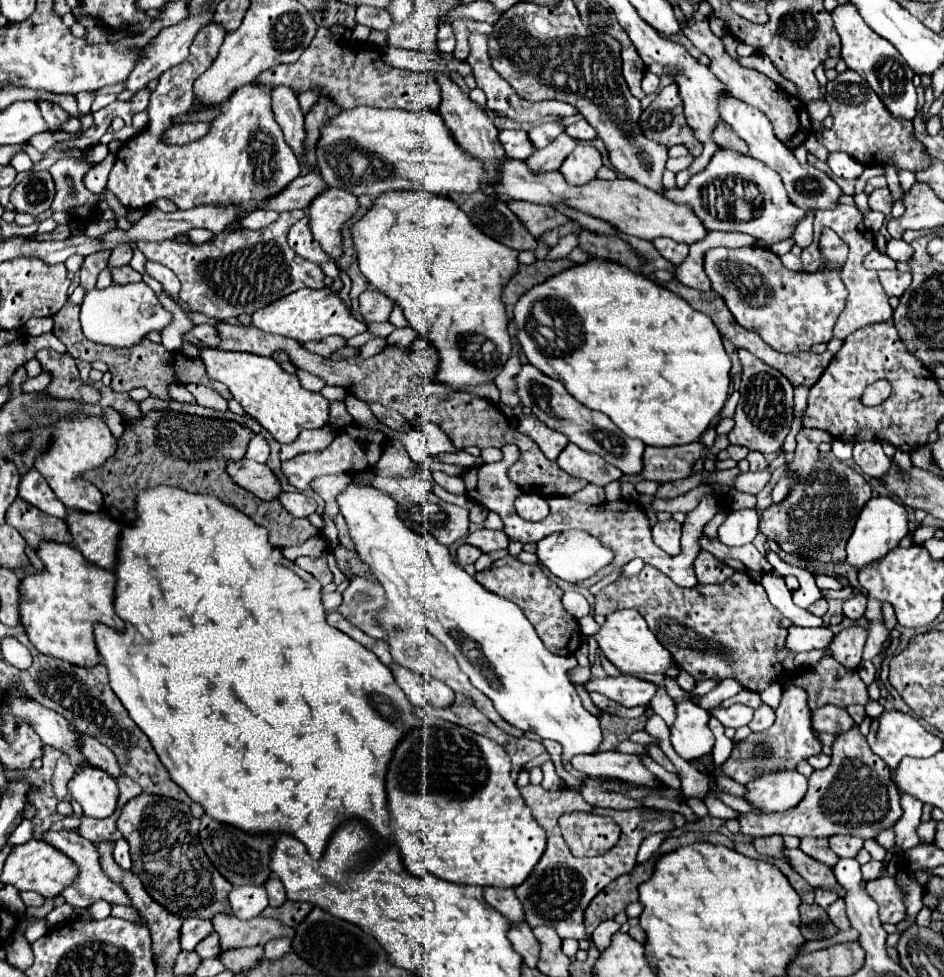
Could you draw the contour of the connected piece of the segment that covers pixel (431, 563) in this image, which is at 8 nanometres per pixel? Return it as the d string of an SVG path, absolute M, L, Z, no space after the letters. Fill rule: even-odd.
M351 482L349 488L339 494L337 502L341 514L347 520L357 554L371 566L373 574L385 588L385 596L389 598L393 610L405 622L427 628L457 658L461 670L469 676L471 684L493 702L495 710L507 724L523 732L535 732L541 738L557 740L563 746L562 762L569 762L575 754L593 754L599 750L599 744L603 742L599 720L583 708L575 686L567 678L567 670L577 666L575 656L557 656L545 650L541 638L537 636L535 628L525 618L521 608L517 608L507 598L483 590L483 586L479 586L473 576L469 576L461 566L453 562L447 546L439 544L433 536L411 532L399 520L397 504L389 494L373 486L361 488ZM471 648L477 648L479 654L471 654L469 660L467 652Z

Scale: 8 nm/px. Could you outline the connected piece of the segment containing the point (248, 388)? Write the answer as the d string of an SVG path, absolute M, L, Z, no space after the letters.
M209 348L201 352L201 360L207 366L211 380L223 382L233 398L243 406L243 410L253 416L271 436L281 444L291 444L297 440L301 430L323 428L329 422L329 400L321 392L309 392L299 384L295 374L287 374L273 358L255 356L247 352L225 352L219 348Z

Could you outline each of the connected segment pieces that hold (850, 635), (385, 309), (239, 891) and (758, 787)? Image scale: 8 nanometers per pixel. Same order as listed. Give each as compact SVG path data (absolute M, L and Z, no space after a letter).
M849 626L849 628L841 630L833 638L833 642L829 644L829 650L831 650L833 658L841 666L855 670L859 666L859 662L861 662L865 640L867 640L865 628L861 628L861 626Z
M365 290L359 296L359 304L365 322L387 322L393 310L393 302L377 290Z
M237 886L229 892L229 904L237 918L257 918L267 906L267 892L263 886Z
M781 770L781 772L773 772L773 774L763 774L761 778L755 778L751 782L751 786L745 786L745 800L759 812L763 814L771 814L771 812L785 812L793 806L797 806L805 792L807 792L807 778L795 770Z

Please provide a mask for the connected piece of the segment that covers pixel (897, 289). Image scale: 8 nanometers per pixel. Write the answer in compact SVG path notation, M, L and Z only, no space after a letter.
M881 270L879 272L879 280L885 288L885 294L891 298L891 296L897 296L901 298L901 294L909 288L909 282L911 282L911 274L903 274L899 270Z

